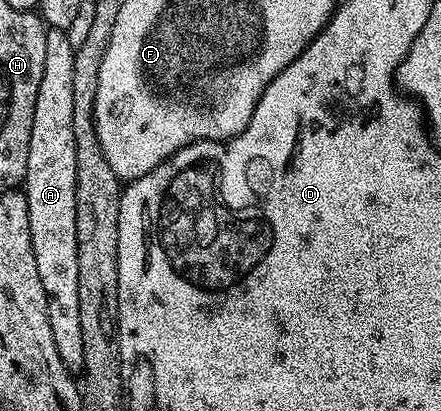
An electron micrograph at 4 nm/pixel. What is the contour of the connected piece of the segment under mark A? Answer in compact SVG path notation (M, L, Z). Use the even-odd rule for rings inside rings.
M47 29L44 40L44 76L40 76L40 92L36 92L36 112L32 120L32 140L28 140L28 168L24 179L24 193L28 200L28 224L32 232L32 252L36 252L36 272L40 272L40 284L44 284L44 296L48 300L48 324L52 324L52 340L56 340L56 352L64 360L67 370L81 371L84 367L84 339L80 336L80 260L76 256L76 140L72 128L72 64L76 47L68 40L65 30Z

